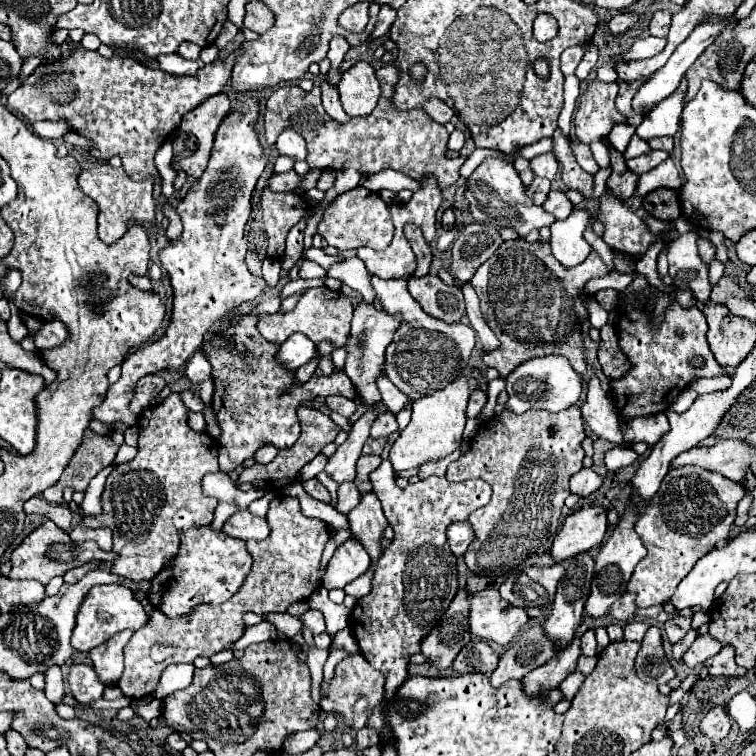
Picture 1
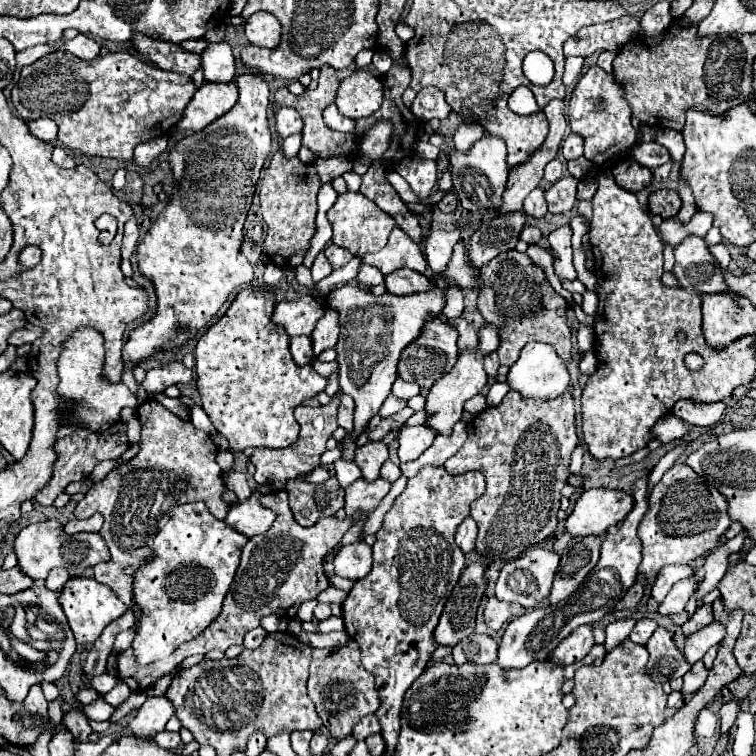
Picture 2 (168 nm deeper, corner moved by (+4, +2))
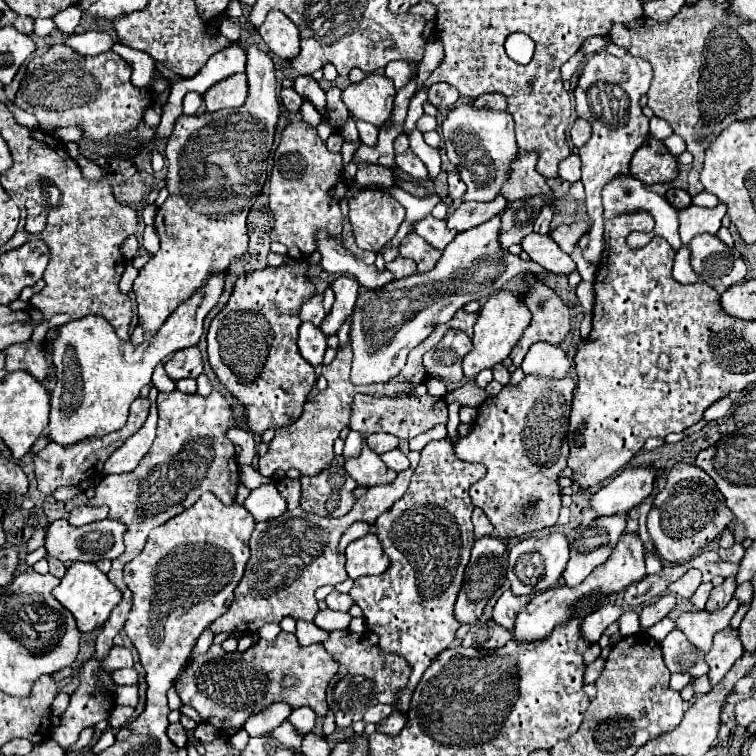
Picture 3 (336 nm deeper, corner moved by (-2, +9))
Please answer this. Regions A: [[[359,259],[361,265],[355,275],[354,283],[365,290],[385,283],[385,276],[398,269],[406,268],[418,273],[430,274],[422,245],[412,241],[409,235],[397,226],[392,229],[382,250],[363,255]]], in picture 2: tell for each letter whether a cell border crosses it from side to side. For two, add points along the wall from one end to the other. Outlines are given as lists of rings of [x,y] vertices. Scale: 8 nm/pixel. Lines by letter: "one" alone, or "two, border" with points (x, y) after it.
A: two, border (361, 264), (370, 264), (385, 275)

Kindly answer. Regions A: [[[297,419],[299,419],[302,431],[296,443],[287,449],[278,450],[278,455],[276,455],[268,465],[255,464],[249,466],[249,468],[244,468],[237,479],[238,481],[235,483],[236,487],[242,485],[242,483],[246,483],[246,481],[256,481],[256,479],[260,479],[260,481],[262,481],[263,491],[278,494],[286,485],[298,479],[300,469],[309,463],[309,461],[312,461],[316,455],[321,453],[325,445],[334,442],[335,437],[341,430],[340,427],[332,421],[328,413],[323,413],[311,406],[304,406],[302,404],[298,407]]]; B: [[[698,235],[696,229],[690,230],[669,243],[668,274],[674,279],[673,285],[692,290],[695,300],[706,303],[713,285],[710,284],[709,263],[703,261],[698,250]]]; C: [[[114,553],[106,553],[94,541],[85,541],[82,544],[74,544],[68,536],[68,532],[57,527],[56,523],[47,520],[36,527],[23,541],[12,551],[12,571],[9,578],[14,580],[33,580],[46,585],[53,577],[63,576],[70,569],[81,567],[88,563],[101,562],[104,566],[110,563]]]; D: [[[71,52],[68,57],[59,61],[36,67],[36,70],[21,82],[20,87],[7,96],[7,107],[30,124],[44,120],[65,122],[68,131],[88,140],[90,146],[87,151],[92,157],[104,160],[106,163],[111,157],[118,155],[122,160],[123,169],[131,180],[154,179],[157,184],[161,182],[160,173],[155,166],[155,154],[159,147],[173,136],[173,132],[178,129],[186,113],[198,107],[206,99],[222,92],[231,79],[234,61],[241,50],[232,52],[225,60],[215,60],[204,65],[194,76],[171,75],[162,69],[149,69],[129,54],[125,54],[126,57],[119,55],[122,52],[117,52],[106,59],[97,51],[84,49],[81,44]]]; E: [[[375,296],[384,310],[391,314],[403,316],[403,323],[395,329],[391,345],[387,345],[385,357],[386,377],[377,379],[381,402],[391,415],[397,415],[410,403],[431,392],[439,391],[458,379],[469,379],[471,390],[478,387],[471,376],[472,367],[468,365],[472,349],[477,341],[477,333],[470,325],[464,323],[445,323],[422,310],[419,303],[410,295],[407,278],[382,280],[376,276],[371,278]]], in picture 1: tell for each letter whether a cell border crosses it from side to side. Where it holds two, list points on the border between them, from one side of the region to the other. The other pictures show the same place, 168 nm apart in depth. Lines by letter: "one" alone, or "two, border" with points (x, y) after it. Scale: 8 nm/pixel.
A: one
B: one
C: one
D: one
E: two, border (386, 375), (398, 388), (411, 400)

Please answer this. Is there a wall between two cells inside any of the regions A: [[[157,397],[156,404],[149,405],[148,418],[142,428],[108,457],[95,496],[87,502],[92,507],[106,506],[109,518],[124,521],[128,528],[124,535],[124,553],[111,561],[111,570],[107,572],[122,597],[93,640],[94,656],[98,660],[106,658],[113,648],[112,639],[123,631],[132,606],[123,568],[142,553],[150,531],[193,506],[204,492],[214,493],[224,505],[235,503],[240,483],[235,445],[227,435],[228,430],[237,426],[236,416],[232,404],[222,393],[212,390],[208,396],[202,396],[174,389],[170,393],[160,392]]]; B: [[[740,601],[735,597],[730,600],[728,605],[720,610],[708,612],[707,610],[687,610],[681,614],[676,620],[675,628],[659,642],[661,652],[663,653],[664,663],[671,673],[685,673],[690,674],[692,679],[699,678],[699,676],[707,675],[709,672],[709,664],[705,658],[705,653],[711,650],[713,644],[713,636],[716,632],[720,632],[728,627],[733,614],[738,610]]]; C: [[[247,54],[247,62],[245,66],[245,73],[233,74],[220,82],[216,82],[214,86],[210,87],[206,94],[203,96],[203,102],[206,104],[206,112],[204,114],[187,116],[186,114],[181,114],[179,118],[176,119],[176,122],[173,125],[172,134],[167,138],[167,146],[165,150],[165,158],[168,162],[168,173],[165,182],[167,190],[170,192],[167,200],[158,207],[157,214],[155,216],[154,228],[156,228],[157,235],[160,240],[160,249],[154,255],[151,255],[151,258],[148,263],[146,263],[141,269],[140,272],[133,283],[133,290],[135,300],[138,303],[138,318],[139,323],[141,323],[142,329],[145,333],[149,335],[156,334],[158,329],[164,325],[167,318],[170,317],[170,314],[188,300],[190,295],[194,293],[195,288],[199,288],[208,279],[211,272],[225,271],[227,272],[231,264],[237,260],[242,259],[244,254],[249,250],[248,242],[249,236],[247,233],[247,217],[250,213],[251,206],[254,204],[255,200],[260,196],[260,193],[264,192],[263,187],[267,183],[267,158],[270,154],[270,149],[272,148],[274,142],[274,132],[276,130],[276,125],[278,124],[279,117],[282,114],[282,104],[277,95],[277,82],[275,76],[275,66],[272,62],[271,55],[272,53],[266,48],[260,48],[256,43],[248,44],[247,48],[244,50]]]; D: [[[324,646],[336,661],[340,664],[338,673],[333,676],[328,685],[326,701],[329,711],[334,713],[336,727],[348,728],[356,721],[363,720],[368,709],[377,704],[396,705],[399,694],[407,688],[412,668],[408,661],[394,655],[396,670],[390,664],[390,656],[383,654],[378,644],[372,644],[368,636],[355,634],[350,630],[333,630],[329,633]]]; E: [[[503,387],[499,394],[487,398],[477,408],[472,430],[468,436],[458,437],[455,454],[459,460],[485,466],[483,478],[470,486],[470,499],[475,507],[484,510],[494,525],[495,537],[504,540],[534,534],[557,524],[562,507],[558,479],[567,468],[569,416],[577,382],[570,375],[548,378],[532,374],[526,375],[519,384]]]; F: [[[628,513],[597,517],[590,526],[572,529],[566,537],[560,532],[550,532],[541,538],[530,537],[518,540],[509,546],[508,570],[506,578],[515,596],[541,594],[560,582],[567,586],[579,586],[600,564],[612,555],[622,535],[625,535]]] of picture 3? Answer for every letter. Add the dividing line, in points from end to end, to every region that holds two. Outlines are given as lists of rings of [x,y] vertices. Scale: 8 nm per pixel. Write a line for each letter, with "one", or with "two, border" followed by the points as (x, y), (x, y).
A: two, border (155, 404), (157, 411), (156, 434), (149, 449), (133, 469), (123, 473), (103, 475)
B: two, border (675, 628), (677, 627), (693, 645), (705, 652)
C: two, border (245, 72), (248, 89), (244, 101), (238, 107), (222, 108), (211, 112), (206, 111)
D: one
E: one
F: two, border (567, 537), (569, 558), (561, 574), (562, 581)

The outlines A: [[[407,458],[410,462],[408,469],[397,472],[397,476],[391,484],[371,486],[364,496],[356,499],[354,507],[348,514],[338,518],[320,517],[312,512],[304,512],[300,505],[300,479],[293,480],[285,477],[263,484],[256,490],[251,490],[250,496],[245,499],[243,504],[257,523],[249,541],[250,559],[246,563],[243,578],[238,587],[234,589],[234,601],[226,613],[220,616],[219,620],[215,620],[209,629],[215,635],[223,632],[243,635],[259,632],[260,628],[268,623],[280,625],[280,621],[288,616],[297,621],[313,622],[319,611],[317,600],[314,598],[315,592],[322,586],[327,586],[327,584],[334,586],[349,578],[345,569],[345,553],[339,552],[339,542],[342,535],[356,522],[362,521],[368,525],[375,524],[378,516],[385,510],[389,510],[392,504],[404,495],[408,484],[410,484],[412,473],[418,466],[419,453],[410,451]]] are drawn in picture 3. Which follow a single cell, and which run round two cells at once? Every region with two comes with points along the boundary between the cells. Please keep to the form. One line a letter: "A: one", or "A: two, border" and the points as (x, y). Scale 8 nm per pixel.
A: two, border (274, 481), (275, 488), (286, 502), (285, 510), (277, 517), (257, 523)

